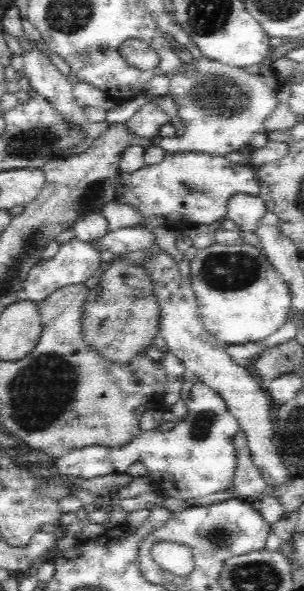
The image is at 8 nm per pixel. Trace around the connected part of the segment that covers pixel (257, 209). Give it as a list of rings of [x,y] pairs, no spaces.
[[[234,193],[227,203],[227,219],[238,223],[242,230],[254,232],[258,219],[264,215],[266,204],[258,194]]]

